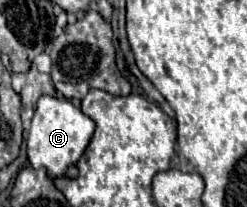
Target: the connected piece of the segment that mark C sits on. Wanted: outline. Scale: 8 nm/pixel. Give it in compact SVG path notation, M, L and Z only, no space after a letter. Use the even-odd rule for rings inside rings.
M40 96L32 126L28 132L28 160L32 168L44 166L48 170L48 176L64 176L70 166L78 162L78 158L84 154L90 138L94 132L94 122L80 112L78 106L74 106L70 100L54 98L54 96Z

